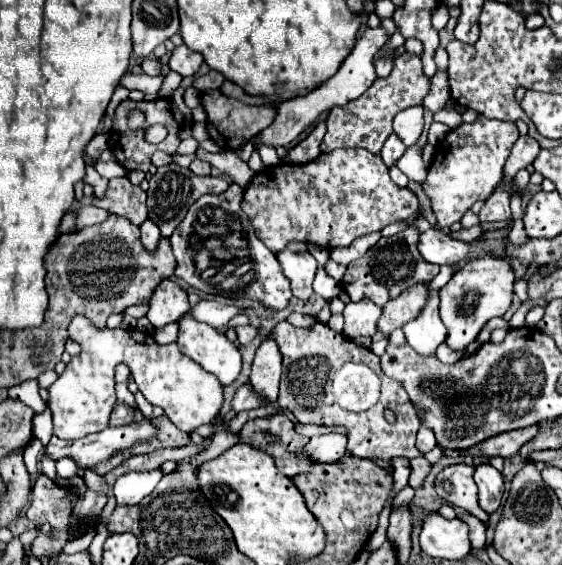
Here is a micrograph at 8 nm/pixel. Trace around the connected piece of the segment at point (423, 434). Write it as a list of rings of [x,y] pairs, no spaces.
[[[423,423],[423,425],[419,427],[419,433],[417,433],[417,449],[421,449],[423,453],[427,453],[427,451],[431,451],[435,445],[437,445],[435,433]]]

